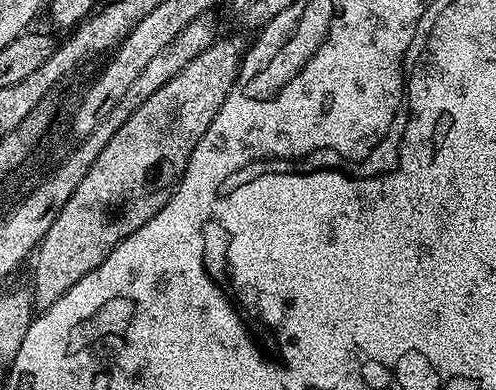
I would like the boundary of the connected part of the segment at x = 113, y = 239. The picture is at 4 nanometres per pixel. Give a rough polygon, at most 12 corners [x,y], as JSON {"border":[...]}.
{"border":[[217,38],[110,137],[34,252],[37,308],[163,209],[236,84]]}

